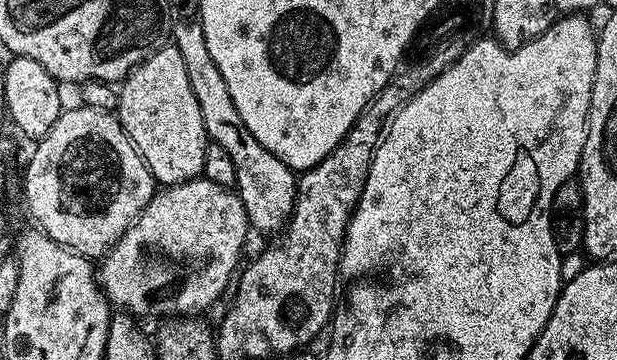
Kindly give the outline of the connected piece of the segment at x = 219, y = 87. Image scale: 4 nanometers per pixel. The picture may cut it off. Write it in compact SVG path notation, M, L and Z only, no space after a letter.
M199 22L180 23L177 27L175 24L174 46L182 53L182 65L186 65L186 77L190 77L190 89L194 89L198 109L202 109L202 125L209 140L222 145L230 161L234 161L235 190L246 209L249 228L253 232L261 231L264 235L270 234L271 231L283 232L294 209L297 172L282 161L278 161L278 157L267 151L254 137L254 133L246 129L246 121L242 121L238 109L234 109L234 97L230 97L230 89L226 89L226 81L222 81L222 73L218 73L218 65L214 65L210 49L206 49L206 37Z

